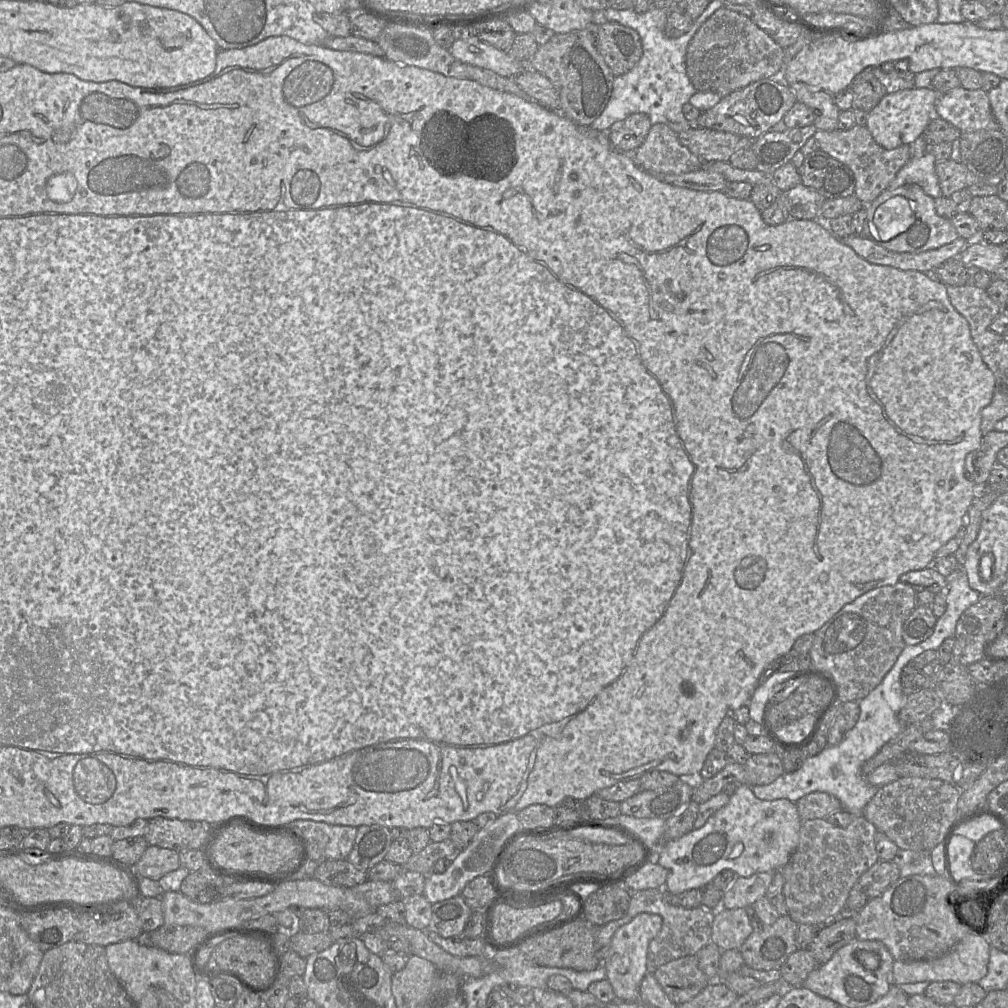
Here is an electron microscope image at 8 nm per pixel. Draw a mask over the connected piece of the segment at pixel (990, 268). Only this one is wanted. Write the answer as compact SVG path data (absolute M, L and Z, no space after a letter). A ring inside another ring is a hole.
M979 239L970 241L958 257L966 268L976 266L991 274L1007 258L1001 245L986 244Z

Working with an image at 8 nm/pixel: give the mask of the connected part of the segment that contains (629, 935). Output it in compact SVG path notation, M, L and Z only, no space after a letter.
M639 913L614 933L602 964L606 970L606 979L612 985L616 1000L634 1002L639 1000L639 988L647 973L648 947L661 930L662 919L657 914Z

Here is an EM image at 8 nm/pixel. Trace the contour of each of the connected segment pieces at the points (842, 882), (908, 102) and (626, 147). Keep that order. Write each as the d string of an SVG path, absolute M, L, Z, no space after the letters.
M855 815L847 827L837 827L826 819L803 820L799 842L788 862L779 870L784 877L783 895L789 916L798 924L823 926L840 914L860 876L879 861L875 836L877 828L864 815Z
M932 87L900 90L887 93L868 113L865 127L874 140L885 149L894 149L901 145L911 145L925 132L935 114L939 94Z
M634 113L614 123L607 132L611 146L620 152L634 153L645 141L652 123L644 113Z

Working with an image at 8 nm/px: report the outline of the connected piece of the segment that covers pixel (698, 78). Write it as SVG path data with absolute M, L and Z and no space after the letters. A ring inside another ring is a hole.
M721 7L698 29L686 51L686 73L692 85L699 92L713 92L720 97L742 89L765 78L778 78L785 65L785 49L773 37L760 29L751 19L735 11Z

